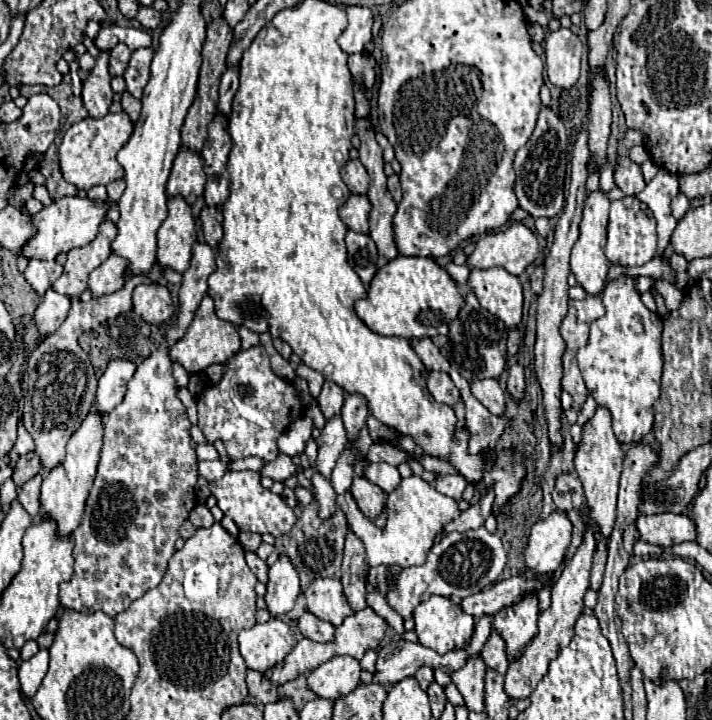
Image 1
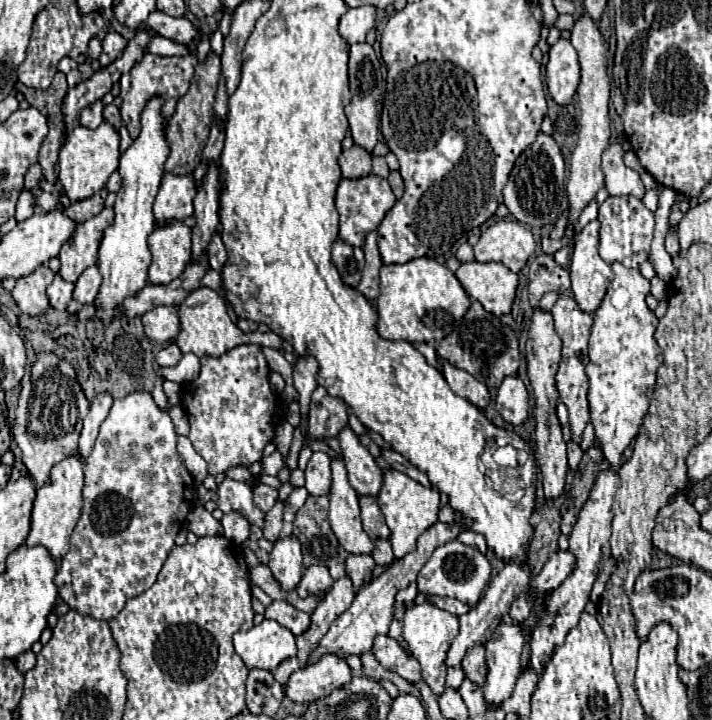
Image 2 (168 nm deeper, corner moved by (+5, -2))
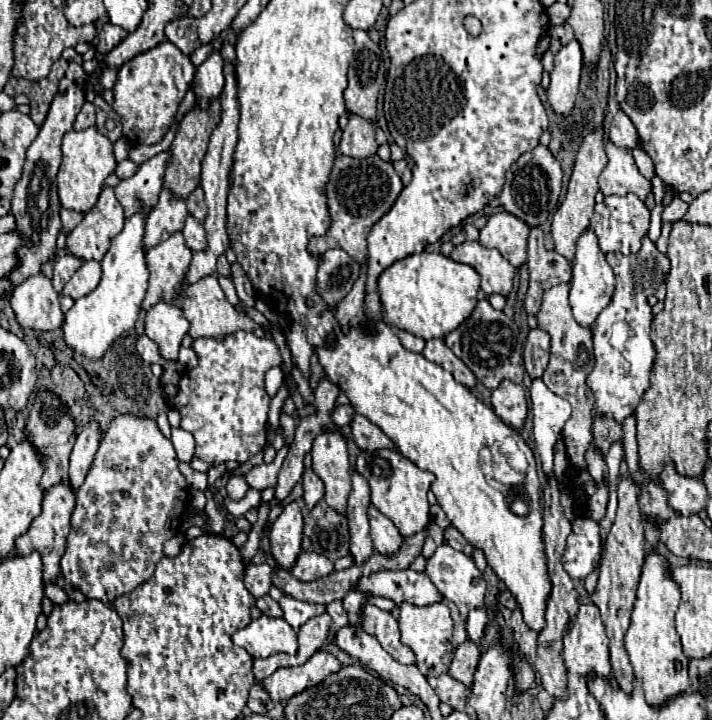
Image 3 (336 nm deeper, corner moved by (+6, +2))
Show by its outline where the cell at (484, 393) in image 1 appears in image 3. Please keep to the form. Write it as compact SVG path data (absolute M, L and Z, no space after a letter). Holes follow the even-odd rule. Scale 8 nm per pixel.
M429 339L425 343L425 349L423 349L423 357L429 359L429 361L435 361L439 363L445 371L449 371L457 383L465 385L465 387L475 387L477 379L473 377L471 369L445 345L443 339Z

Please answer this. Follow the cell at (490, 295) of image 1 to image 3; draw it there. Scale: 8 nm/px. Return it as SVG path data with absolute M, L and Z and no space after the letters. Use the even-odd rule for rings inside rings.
M465 241L453 247L451 259L471 265L481 275L481 291L487 295L507 295L513 287L515 267L497 249L487 249L479 241Z

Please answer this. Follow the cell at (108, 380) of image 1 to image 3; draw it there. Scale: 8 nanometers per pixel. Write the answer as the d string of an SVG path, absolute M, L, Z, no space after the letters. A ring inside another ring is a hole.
M89 423L77 435L77 443L75 443L71 457L69 457L69 485L73 491L77 491L83 485L85 475L91 469L93 457L97 453L99 441L101 441L101 433L99 433L97 423Z

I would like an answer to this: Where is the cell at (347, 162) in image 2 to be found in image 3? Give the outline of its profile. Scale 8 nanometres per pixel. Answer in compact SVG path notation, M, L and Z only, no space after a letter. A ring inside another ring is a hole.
M349 115L349 123L343 129L339 151L349 157L371 157L377 153L377 141L375 141L375 129L377 121L363 119L359 115Z

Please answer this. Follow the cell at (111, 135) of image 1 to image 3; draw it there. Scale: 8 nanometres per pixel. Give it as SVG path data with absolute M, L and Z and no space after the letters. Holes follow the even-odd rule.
M89 127L85 131L67 131L61 149L63 149L63 163L57 175L61 207L69 211L87 213L97 203L105 179L109 177L109 173L113 173L117 165L113 157L113 143L105 135L101 135L95 127Z

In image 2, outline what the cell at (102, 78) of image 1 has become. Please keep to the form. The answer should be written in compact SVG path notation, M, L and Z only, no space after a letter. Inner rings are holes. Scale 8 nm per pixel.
M94 101L92 105L84 107L82 113L80 113L80 125L88 127L88 129L96 129L96 127L104 121L104 117L102 117L102 109L104 109L102 101Z

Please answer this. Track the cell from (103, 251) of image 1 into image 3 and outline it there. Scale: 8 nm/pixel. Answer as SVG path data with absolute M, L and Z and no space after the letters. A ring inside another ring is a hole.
M103 187L95 207L67 235L67 251L85 261L101 261L111 239L123 229L123 209L115 199L113 187Z

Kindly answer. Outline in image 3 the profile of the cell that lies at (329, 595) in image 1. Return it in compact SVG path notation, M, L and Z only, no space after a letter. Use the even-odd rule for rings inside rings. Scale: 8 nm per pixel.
M301 551L297 561L291 567L293 577L297 577L299 581L315 581L319 577L325 577L333 571L333 563L319 553L309 553L309 551Z

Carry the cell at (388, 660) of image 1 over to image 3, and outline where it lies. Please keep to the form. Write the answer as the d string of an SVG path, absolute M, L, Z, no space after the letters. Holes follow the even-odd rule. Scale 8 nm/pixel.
M473 609L473 613L469 613L465 629L467 629L467 637L471 641L479 641L485 633L485 625L491 619L491 615L487 613L487 609Z

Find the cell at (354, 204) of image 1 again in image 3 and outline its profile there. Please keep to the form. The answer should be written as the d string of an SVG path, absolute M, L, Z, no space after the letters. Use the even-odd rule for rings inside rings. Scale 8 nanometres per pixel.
M337 155L329 181L325 185L327 193L327 209L331 215L331 227L323 237L309 239L309 253L321 257L327 249L339 247L347 251L357 263L365 263L365 247L367 235L371 227L393 207L403 183L393 169L391 161L383 161L379 155L371 155L365 159L355 159L347 155Z

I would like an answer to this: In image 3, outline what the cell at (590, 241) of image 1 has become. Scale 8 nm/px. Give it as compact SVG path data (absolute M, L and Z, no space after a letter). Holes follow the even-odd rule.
M587 229L579 241L577 241L577 255L573 261L573 279L571 279L571 293L569 303L573 307L573 317L581 327L591 327L597 319L597 315L611 303L615 291L615 275L609 263L605 261L605 255L601 253L597 245L597 237L591 229Z

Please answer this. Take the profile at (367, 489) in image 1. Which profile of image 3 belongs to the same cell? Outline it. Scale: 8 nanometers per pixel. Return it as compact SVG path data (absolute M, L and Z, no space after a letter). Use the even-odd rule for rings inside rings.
M369 507L369 523L371 523L371 539L373 539L375 551L387 557L397 555L403 543L403 535L393 525L393 521L381 515L375 507Z

